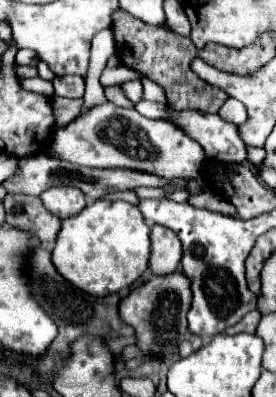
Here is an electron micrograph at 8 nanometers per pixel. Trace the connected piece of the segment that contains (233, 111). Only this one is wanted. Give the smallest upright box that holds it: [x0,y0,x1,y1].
[220,98,248,126]

